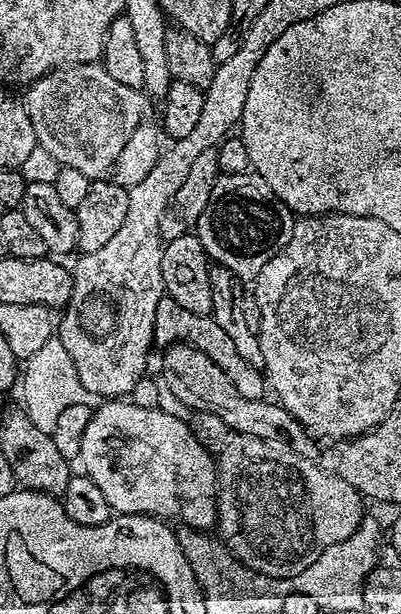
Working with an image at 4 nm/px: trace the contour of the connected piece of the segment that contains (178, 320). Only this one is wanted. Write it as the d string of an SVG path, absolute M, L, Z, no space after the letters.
M164 295L155 311L154 345L165 347L176 341L184 341L204 351L204 355L208 355L208 359L212 359L212 363L216 363L216 367L220 367L220 371L224 371L224 375L232 379L232 387L236 387L236 391L240 391L244 399L263 399L267 396L268 382L263 372L244 363L244 358L236 352L236 347L228 340L228 334L221 329L220 323L216 323L211 316L201 317L192 311L184 311L180 303Z

